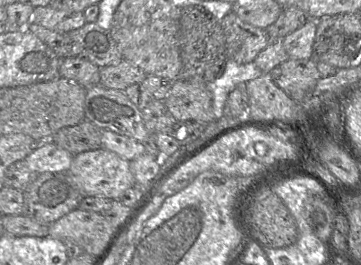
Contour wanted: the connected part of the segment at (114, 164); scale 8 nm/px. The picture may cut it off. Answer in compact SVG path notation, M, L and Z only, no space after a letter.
M104 148L74 155L68 172L83 197L98 196L118 200L127 189L136 185L130 170L130 161Z

